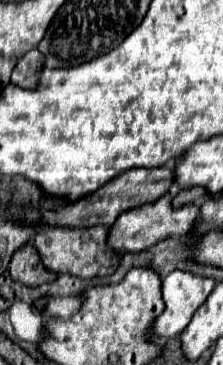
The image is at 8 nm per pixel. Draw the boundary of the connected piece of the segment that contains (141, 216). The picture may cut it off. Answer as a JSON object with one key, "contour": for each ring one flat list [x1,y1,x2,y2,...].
{"contour":[[164,194,162,198,158,198,156,202,146,202,142,206,136,206,136,208,130,208,126,212,122,212,118,216,118,220,110,226,110,232,108,232,108,248,116,250,118,254,124,254,124,252,142,252,166,238,172,238,172,236,186,236,196,220,198,220,198,204,186,204,178,210,174,210,170,206,170,200,172,200,172,194]]}

